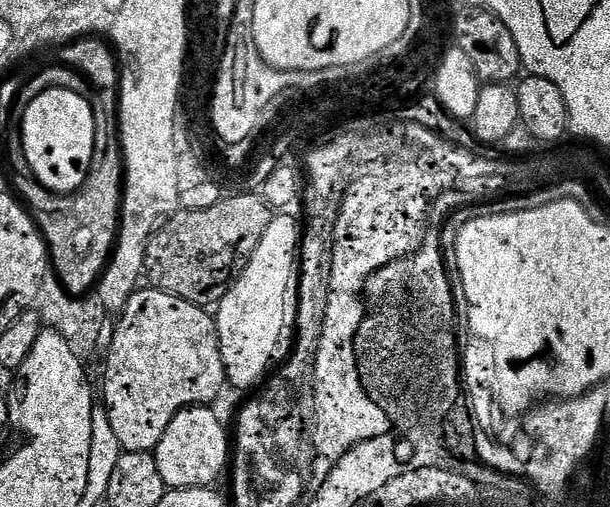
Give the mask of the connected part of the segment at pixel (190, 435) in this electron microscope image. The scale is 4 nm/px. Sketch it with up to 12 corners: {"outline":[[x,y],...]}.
{"outline":[[209,406],[180,410],[155,451],[174,490],[209,488],[231,438]]}

